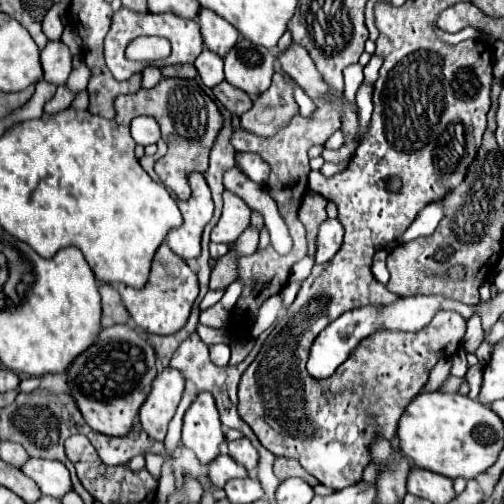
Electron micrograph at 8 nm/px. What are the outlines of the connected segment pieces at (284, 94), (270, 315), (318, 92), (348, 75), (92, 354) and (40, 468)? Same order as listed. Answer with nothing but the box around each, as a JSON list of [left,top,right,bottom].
[[241,73,299,139],[247,295,283,339],[279,43,331,99],[343,63,363,101],[67,325,157,437],[21,459,73,499]]

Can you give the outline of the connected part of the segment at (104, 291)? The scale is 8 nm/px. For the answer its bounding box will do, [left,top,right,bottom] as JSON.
[99,283,129,323]

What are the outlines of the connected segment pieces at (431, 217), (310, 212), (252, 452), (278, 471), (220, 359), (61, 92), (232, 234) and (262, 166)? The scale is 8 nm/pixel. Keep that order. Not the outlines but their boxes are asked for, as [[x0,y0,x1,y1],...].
[[399,203,443,243],[299,193,327,255],[229,437,259,473],[275,457,319,485],[209,343,229,367],[45,87,75,115],[211,191,251,243],[237,153,269,185]]

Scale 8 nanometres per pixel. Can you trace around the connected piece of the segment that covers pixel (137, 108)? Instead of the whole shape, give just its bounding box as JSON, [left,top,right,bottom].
[115,77,223,199]

